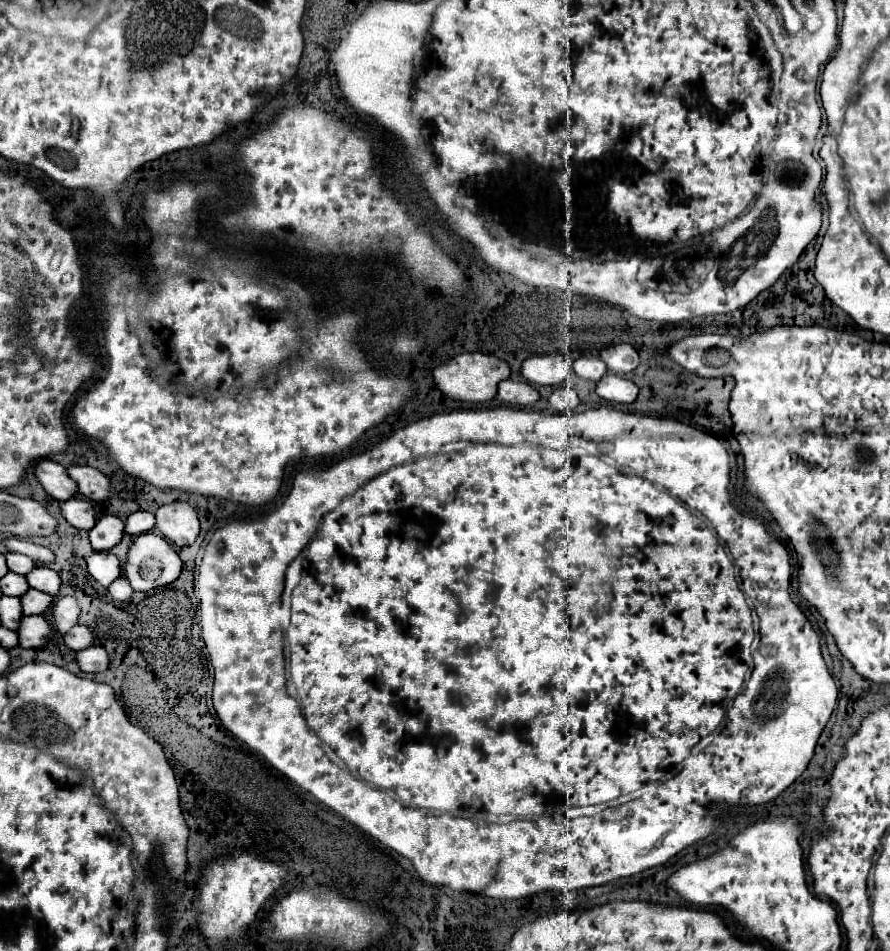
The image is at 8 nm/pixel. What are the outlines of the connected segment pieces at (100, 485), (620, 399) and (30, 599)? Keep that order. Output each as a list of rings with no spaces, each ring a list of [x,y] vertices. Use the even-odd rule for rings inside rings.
[[[73,465],[67,469],[69,477],[77,483],[81,495],[91,501],[105,501],[111,493],[111,481],[97,469],[87,465]]]
[[[607,373],[599,383],[597,383],[597,395],[611,405],[629,405],[635,401],[639,393],[639,387],[619,375]]]
[[[33,589],[23,593],[19,599],[21,599],[23,615],[41,615],[41,613],[45,613],[49,609],[49,605],[53,601],[51,595],[45,595],[45,593],[33,591]]]

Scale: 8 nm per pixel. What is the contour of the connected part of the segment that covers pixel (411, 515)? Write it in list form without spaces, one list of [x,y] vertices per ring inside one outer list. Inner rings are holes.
[[[537,386],[537,387],[536,387],[536,388],[537,388],[537,390],[538,390],[538,391],[539,391],[539,393],[540,393],[540,394],[541,394],[541,396],[540,396],[540,400],[539,400],[539,401],[538,401],[538,402],[540,402],[540,404],[537,404],[537,405],[534,405],[534,406],[533,406],[533,407],[526,407],[526,408],[523,408],[523,409],[522,409],[522,408],[514,408],[514,407],[508,407],[508,406],[499,406],[499,407],[494,407],[494,408],[491,408],[491,409],[479,409],[479,410],[471,410],[471,409],[470,409],[470,410],[465,410],[465,409],[464,409],[464,410],[454,410],[454,411],[451,411],[451,412],[450,412],[450,413],[439,413],[439,415],[433,415],[433,416],[431,416],[431,417],[427,417],[427,418],[424,418],[424,419],[421,419],[421,421],[415,421],[415,423],[411,423],[411,425],[407,425],[407,427],[403,427],[403,429],[399,429],[399,431],[395,431],[395,433],[393,433],[393,435],[391,435],[391,437],[389,437],[389,439],[387,439],[387,441],[381,441],[381,443],[379,443],[379,445],[375,445],[375,447],[373,447],[373,449],[371,449],[371,451],[367,451],[367,453],[363,453],[363,455],[353,455],[353,457],[345,457],[345,459],[339,459],[339,461],[337,461],[337,463],[335,463],[335,465],[331,465],[331,467],[329,467],[329,469],[317,469],[317,471],[303,471],[303,473],[299,473],[299,475],[297,475],[297,477],[295,477],[295,485],[293,485],[293,489],[291,489],[291,493],[289,493],[289,497],[287,497],[287,499],[285,499],[285,503],[283,503],[283,505],[281,505],[281,507],[277,507],[277,509],[275,509],[275,510],[273,510],[273,511],[271,511],[271,512],[269,512],[269,513],[267,513],[267,514],[266,514],[266,515],[263,515],[263,516],[261,516],[261,517],[259,517],[259,518],[254,518],[254,519],[253,519],[253,518],[250,518],[250,519],[246,519],[246,520],[239,520],[239,519],[231,519],[231,521],[229,521],[229,523],[227,523],[227,525],[223,525],[223,527],[221,527],[221,529],[217,529],[217,531],[215,531],[215,533],[213,533],[213,535],[211,535],[211,539],[209,539],[209,543],[207,543],[207,547],[205,547],[205,553],[203,553],[203,561],[201,561],[201,567],[199,567],[199,579],[197,579],[197,585],[199,585],[199,607],[201,607],[201,637],[203,637],[203,641],[205,641],[205,647],[207,647],[207,651],[209,651],[209,657],[211,657],[211,663],[213,663],[213,669],[215,669],[215,685],[213,685],[213,707],[215,707],[215,711],[217,711],[217,717],[219,717],[219,719],[221,719],[221,723],[223,723],[223,725],[225,725],[225,727],[227,727],[227,729],[229,729],[229,731],[231,731],[231,733],[233,733],[233,735],[235,735],[235,737],[237,737],[237,739],[241,739],[241,741],[243,741],[243,743],[247,743],[247,745],[249,745],[249,747],[251,747],[251,749],[253,749],[253,751],[257,751],[257,753],[261,753],[261,755],[262,755],[262,756],[263,756],[263,757],[264,757],[264,758],[265,758],[265,759],[267,759],[267,761],[269,761],[269,763],[271,763],[271,765],[273,765],[273,767],[275,767],[275,769],[277,769],[277,771],[281,771],[281,773],[283,773],[283,775],[285,775],[285,777],[289,777],[289,779],[291,779],[291,781],[293,781],[293,783],[297,783],[297,785],[299,785],[299,787],[301,787],[301,789],[303,789],[303,791],[307,791],[307,793],[311,793],[311,795],[313,795],[313,797],[315,797],[315,799],[317,799],[317,801],[321,801],[321,803],[325,803],[325,805],[327,805],[327,807],[329,807],[329,809],[335,809],[335,811],[337,811],[337,813],[339,813],[339,815],[343,815],[343,817],[345,817],[345,819],[349,819],[349,821],[351,821],[351,823],[353,823],[353,825],[357,825],[357,827],[361,827],[361,829],[363,829],[363,831],[365,831],[365,833],[369,833],[369,835],[371,835],[371,837],[375,837],[375,839],[377,839],[377,841],[381,841],[381,843],[383,843],[383,845],[387,845],[387,847],[389,847],[389,849],[393,849],[393,851],[397,851],[397,853],[401,853],[401,855],[403,855],[403,857],[407,857],[407,859],[411,859],[411,863],[413,863],[413,867],[415,867],[415,871],[417,871],[417,875],[419,875],[419,877],[421,877],[421,879],[423,879],[423,881],[425,881],[425,883],[431,883],[431,885],[445,885],[445,887],[451,887],[451,889],[453,889],[453,891],[469,891],[469,893],[481,893],[481,895],[487,895],[487,897],[493,897],[493,899],[519,899],[519,897],[527,897],[527,895],[535,895],[535,893],[543,893],[543,891],[556,891],[556,892],[559,892],[559,893],[566,893],[566,892],[569,892],[569,891],[575,891],[575,890],[578,890],[578,889],[583,889],[583,887],[595,887],[595,885],[603,885],[603,883],[607,883],[607,881],[613,881],[613,879],[619,879],[619,877],[629,877],[629,875],[635,875],[635,873],[641,873],[641,871],[645,871],[645,869],[651,869],[651,867],[657,867],[657,865],[663,865],[663,863],[665,863],[665,861],[667,861],[667,859],[671,859],[671,857],[673,857],[673,855],[677,855],[677,853],[679,853],[679,851],[681,851],[681,849],[685,849],[685,847],[687,847],[687,845],[691,845],[691,843],[695,843],[695,841],[699,841],[699,839],[703,839],[703,837],[707,837],[707,835],[709,835],[709,833],[713,833],[713,832],[714,832],[714,831],[716,831],[716,830],[717,830],[717,829],[719,829],[719,828],[720,828],[720,827],[721,827],[721,826],[722,826],[722,824],[721,824],[721,823],[720,823],[720,822],[717,822],[717,820],[716,820],[716,819],[717,819],[717,817],[719,817],[719,816],[720,816],[720,815],[722,815],[722,814],[723,814],[723,813],[725,813],[725,812],[727,812],[727,811],[726,811],[726,810],[724,810],[724,809],[722,809],[722,807],[725,807],[725,806],[730,806],[730,807],[732,807],[732,806],[735,806],[735,803],[741,803],[741,805],[747,805],[747,803],[751,803],[751,805],[761,805],[761,803],[767,803],[767,801],[771,801],[771,799],[775,799],[775,797],[777,797],[777,795],[779,795],[779,793],[781,793],[781,791],[785,791],[785,789],[787,789],[787,787],[789,787],[789,785],[791,785],[791,783],[793,783],[793,781],[795,781],[795,779],[797,779],[797,777],[799,777],[799,775],[801,775],[801,773],[803,773],[803,771],[805,771],[805,767],[807,767],[807,765],[809,765],[809,761],[811,761],[811,757],[813,757],[813,747],[815,747],[815,745],[817,745],[817,739],[819,739],[819,735],[821,735],[821,731],[823,731],[823,729],[825,729],[825,725],[827,725],[827,721],[829,721],[829,717],[831,717],[831,713],[833,713],[833,709],[835,709],[835,703],[837,703],[837,685],[835,685],[835,681],[833,681],[833,677],[831,677],[831,673],[829,673],[829,671],[827,671],[827,665],[825,665],[825,661],[823,661],[823,657],[821,657],[821,649],[819,649],[819,635],[817,635],[817,633],[815,633],[815,631],[813,631],[813,627],[811,627],[811,623],[809,623],[809,621],[807,621],[807,617],[805,617],[805,615],[803,615],[803,613],[801,613],[801,609],[799,609],[799,607],[797,607],[797,605],[795,605],[795,603],[793,603],[793,601],[791,601],[791,597],[789,597],[789,577],[791,577],[791,565],[789,565],[789,553],[787,553],[787,549],[785,549],[785,547],[783,547],[783,543],[781,543],[781,541],[779,541],[779,539],[777,539],[777,537],[775,537],[775,535],[771,535],[771,533],[769,533],[769,531],[767,531],[767,525],[765,525],[765,521],[763,521],[763,519],[759,519],[759,517],[755,517],[755,515],[749,515],[749,512],[747,512],[747,511],[744,511],[744,512],[743,512],[743,511],[740,511],[740,510],[737,510],[737,509],[736,509],[736,508],[734,508],[734,507],[731,507],[731,503],[729,503],[729,493],[727,493],[727,483],[729,483],[729,455],[727,455],[727,451],[725,451],[725,447],[723,447],[723,445],[721,445],[721,443],[719,443],[719,439],[715,439],[715,437],[713,437],[713,435],[711,435],[711,433],[705,433],[705,431],[701,431],[701,429],[697,429],[697,427],[691,427],[691,425],[685,425],[685,423],[679,423],[679,421],[675,421],[675,419],[655,419],[655,417],[639,417],[639,415],[633,415],[633,413],[623,413],[623,411],[617,411],[617,409],[613,409],[613,407],[599,407],[599,409],[589,409],[589,411],[583,411],[583,413],[571,413],[571,415],[567,415],[567,413],[555,413],[555,415],[545,415],[545,413],[543,413],[543,412],[544,412],[544,411],[545,411],[545,410],[546,410],[546,405],[545,405],[545,404],[546,404],[546,403],[547,403],[547,400],[548,400],[548,397],[549,397],[549,395],[545,395],[545,397],[543,397],[543,389],[545,389],[545,387],[544,387],[544,386]],[[717,535],[719,535],[719,537],[721,537],[721,539],[723,539],[723,541],[725,541],[725,543],[727,543],[727,547],[729,547],[729,553],[731,553],[731,555],[733,555],[733,559],[735,559],[735,561],[733,561],[733,560],[732,560],[732,558],[731,558],[731,556],[730,556],[730,555],[729,555],[729,553],[728,553],[728,552],[727,552],[727,550],[726,550],[726,547],[724,547],[724,546],[725,546],[725,545],[723,545],[723,544],[722,544],[722,543],[721,543],[721,542],[720,542],[720,540],[719,540],[719,539],[718,539],[718,536],[717,536]],[[293,559],[301,559],[301,581],[299,581],[299,585],[297,585],[297,587],[295,587],[295,589],[293,589],[293,597],[291,597],[291,599],[293,599],[293,605],[291,605],[291,607],[289,607],[289,609],[287,609],[287,611],[285,611],[285,607],[283,607],[283,591],[285,591],[285,578],[284,578],[284,589],[283,589],[283,575],[284,575],[284,576],[285,576],[285,569],[287,569],[287,567],[289,567],[289,563],[291,563],[291,561],[293,561]],[[753,629],[754,629],[754,632],[757,632],[757,633],[759,633],[759,635],[761,635],[761,645],[759,645],[759,647],[757,647],[757,651],[755,651],[755,669],[753,669],[753,675],[751,675],[751,679],[749,679],[749,683],[747,683],[747,685],[745,685],[745,689],[743,689],[743,691],[741,691],[741,685],[743,685],[743,679],[745,679],[745,673],[747,673],[747,671],[749,671],[749,667],[751,667],[751,665],[753,665],[753,655],[751,655],[751,643],[753,643],[753,637],[755,637],[755,633],[753,633]],[[286,636],[287,636],[287,641],[289,641],[289,651],[291,651],[291,664],[290,664],[290,663],[289,663],[289,662],[286,662],[286,663],[285,663],[285,659],[283,659],[283,656],[284,656],[284,655],[283,655],[283,647],[284,647],[284,644],[283,644],[283,637],[286,637]],[[733,699],[735,699],[735,703],[733,703],[733,707],[731,707],[731,709],[729,709],[729,711],[727,711],[727,705],[729,705],[729,701],[733,701]],[[725,711],[727,711],[727,725],[725,725],[725,727],[723,727],[723,729],[721,729],[721,731],[719,731],[719,733],[715,733],[715,734],[714,734],[714,735],[712,735],[712,734],[711,734],[711,735],[709,735],[709,733],[713,733],[713,731],[715,731],[715,729],[717,729],[717,727],[719,727],[719,723],[721,723],[721,721],[723,721],[723,717],[725,717]]]

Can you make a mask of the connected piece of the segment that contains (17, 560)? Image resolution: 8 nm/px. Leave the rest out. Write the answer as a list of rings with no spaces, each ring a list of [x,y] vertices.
[[[5,553],[5,559],[7,559],[7,567],[9,571],[13,573],[21,573],[21,575],[27,575],[35,563],[27,557],[27,555],[19,555],[19,553]]]

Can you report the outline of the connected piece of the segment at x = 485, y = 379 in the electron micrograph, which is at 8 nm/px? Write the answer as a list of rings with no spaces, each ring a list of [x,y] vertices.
[[[485,353],[457,355],[433,371],[433,379],[437,387],[447,397],[457,399],[457,401],[471,401],[471,403],[483,403],[483,401],[493,399],[497,395],[497,385],[503,379],[509,379],[509,375],[511,375],[511,369],[503,359],[495,355],[485,355]]]

